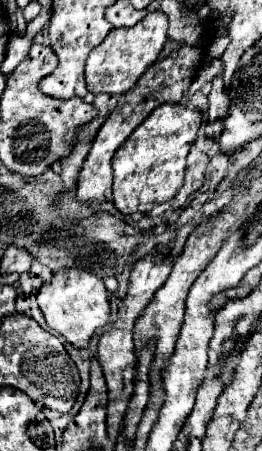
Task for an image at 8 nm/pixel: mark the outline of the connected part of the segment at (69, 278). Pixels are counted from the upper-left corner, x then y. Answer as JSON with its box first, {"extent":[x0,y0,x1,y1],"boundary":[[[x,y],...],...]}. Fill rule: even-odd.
{"extent":[38,268,110,350],"boundary":[[[70,268],[56,272],[50,282],[44,282],[40,286],[38,306],[50,330],[64,336],[78,350],[88,348],[88,342],[94,336],[94,332],[110,324],[110,302],[106,296],[104,282],[98,276],[90,274],[88,270]]]}

